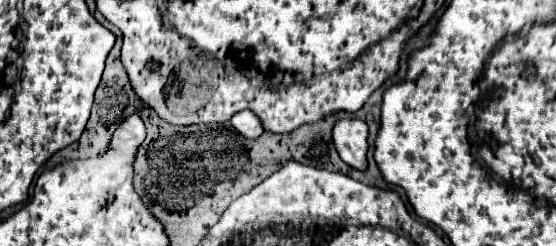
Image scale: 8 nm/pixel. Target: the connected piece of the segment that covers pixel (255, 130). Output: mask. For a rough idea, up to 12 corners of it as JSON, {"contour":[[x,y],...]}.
{"contour":[[249,109],[231,117],[243,137],[255,139],[265,131],[261,119]]}

